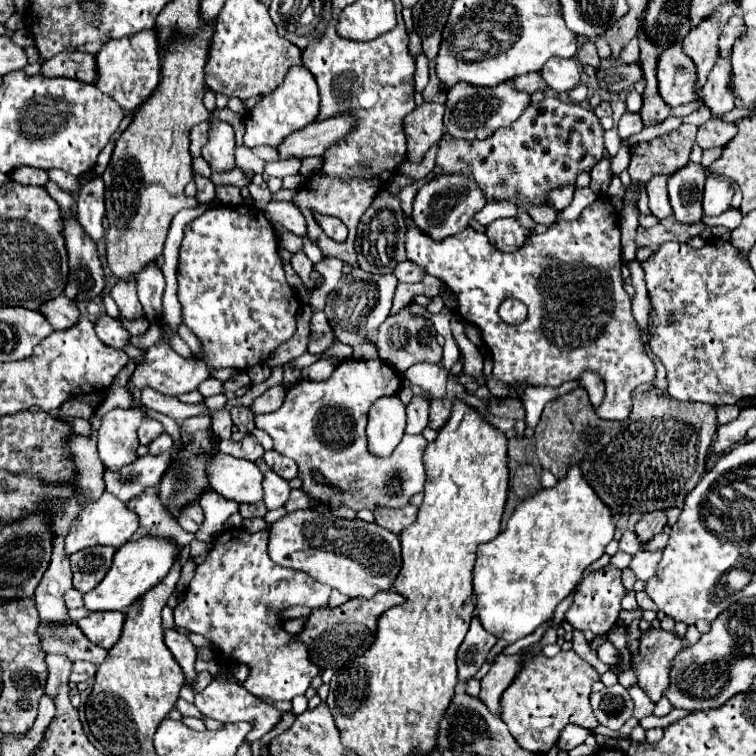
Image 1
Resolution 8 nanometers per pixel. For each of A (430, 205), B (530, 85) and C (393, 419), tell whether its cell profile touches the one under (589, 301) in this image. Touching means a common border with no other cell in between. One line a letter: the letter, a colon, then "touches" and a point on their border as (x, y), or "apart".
A: touches (430, 236)
B: apart
C: apart

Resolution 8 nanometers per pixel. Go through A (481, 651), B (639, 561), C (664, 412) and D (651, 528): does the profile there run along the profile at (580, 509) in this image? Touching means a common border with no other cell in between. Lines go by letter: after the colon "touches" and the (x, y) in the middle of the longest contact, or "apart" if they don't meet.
A: touches (483, 626)
B: apart
C: touches (589, 484)
D: apart

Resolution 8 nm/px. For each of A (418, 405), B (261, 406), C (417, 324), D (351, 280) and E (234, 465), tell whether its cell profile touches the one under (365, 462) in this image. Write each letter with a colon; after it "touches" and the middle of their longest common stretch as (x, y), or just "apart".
A: touches (413, 434)
B: touches (274, 410)
C: touches (390, 366)
D: touches (366, 359)
E: apart

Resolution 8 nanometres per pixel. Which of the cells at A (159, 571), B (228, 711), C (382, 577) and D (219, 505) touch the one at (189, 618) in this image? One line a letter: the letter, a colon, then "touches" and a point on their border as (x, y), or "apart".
A: apart
B: touches (250, 692)
C: touches (292, 568)
D: touches (218, 534)

